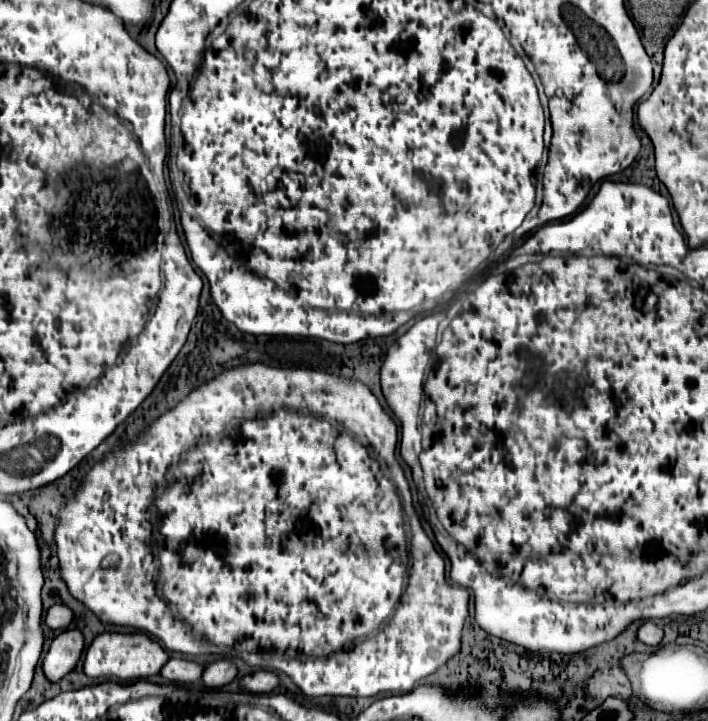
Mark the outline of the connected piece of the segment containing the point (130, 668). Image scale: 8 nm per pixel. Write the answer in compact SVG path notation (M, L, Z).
M104 632L94 638L90 644L86 658L84 658L84 674L90 678L118 678L118 680L140 680L150 678L158 674L162 668L162 662L166 662L168 654L162 650L162 646L154 640L150 640L146 634L116 634L116 632Z

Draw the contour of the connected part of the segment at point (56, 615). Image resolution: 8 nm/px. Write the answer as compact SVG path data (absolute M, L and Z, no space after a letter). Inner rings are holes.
M56 604L56 606L48 608L46 618L44 618L44 624L52 630L66 628L70 622L72 622L72 610L68 606L62 606L62 604Z

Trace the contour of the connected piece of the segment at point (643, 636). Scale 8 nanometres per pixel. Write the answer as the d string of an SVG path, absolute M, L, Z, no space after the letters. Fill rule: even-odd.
M644 622L640 628L638 628L638 640L642 640L644 644L648 644L648 646L656 646L660 640L662 640L662 636L664 636L664 630L662 630L662 626L660 624L656 624L656 622Z

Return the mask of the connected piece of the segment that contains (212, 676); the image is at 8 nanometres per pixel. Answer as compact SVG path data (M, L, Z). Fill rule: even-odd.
M228 660L212 662L210 666L206 666L206 670L202 674L202 684L206 688L222 688L236 678L236 672L238 672L236 666Z

